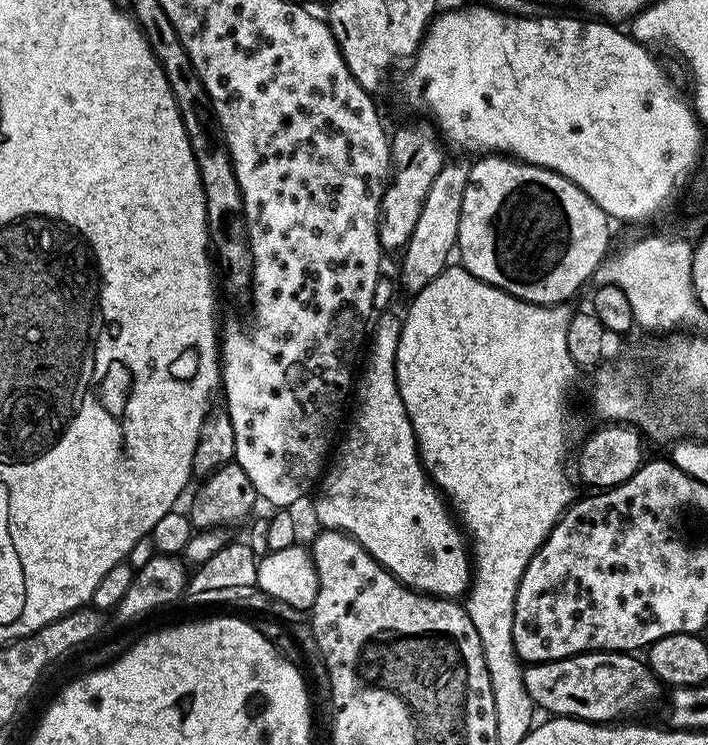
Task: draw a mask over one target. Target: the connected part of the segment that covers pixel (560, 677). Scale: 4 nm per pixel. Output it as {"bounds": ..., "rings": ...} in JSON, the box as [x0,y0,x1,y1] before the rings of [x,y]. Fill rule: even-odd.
{"bounds":[522,652,662,724],"rings":[[[583,652],[577,656],[571,656],[570,658],[562,658],[561,660],[551,660],[550,662],[542,662],[541,664],[529,664],[523,669],[524,680],[522,680],[522,687],[527,690],[532,699],[533,705],[537,709],[545,708],[548,714],[553,717],[568,716],[572,720],[589,720],[591,724],[611,724],[613,722],[624,722],[629,718],[640,718],[643,712],[648,712],[656,703],[660,700],[660,691],[662,691],[662,685],[660,680],[654,673],[652,668],[647,662],[645,662],[639,655],[631,652]]]}

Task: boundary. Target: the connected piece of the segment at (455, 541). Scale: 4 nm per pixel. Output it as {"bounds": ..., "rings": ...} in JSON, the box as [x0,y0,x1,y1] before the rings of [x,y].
{"bounds":[314,311,474,598],"rings":[[[381,311],[375,317],[370,343],[362,360],[364,373],[361,376],[359,373],[358,391],[354,396],[356,413],[353,414],[352,421],[351,416],[347,421],[348,433],[345,434],[344,441],[343,436],[339,441],[314,492],[316,520],[321,529],[345,532],[346,535],[353,536],[390,575],[402,581],[407,588],[429,596],[460,598],[469,591],[472,582],[474,564],[470,559],[470,544],[457,517],[450,511],[449,501],[432,483],[424,469],[424,463],[420,461],[420,446],[416,443],[412,423],[398,390],[396,355],[402,320],[393,312]]]}

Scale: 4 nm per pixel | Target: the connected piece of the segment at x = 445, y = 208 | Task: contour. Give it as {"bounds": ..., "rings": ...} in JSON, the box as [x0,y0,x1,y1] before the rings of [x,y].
{"bounds":[400,163,469,294],"rings":[[[445,163],[438,171],[438,176],[430,185],[426,193],[426,200],[422,205],[422,212],[418,222],[414,225],[414,232],[408,239],[408,245],[402,249],[400,262],[400,280],[408,294],[415,294],[434,282],[438,274],[442,274],[449,267],[451,258],[457,251],[456,239],[458,226],[462,222],[462,198],[466,198],[466,182],[468,181],[469,165]]]}

